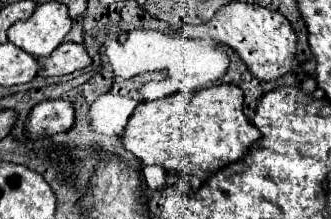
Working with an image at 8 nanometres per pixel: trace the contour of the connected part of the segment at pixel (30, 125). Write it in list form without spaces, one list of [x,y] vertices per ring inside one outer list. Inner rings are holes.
[[[45,100],[37,104],[25,122],[25,136],[41,138],[53,136],[57,132],[65,132],[71,128],[75,118],[73,106],[65,100]]]

